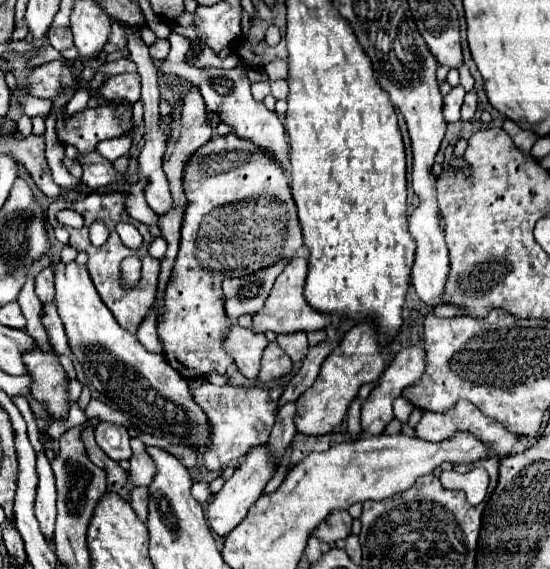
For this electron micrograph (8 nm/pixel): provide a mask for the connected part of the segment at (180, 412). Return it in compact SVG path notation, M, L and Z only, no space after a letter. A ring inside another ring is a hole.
M54 262L52 272L56 280L56 308L66 326L70 350L86 374L92 398L126 412L126 416L130 416L136 424L142 424L144 432L172 436L178 440L182 438L190 446L206 446L210 438L210 424L206 414L194 404L188 380L170 368L164 356L148 352L134 334L118 326L106 304L100 300L86 266L78 266L76 262Z

